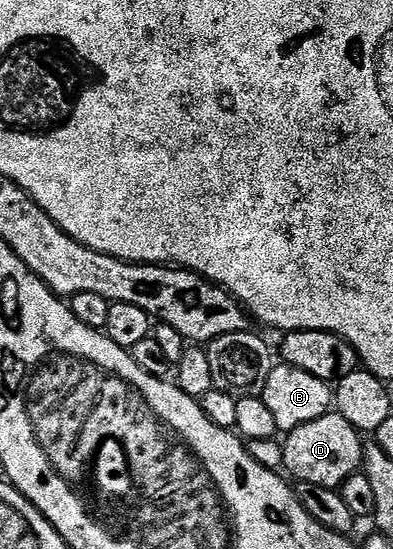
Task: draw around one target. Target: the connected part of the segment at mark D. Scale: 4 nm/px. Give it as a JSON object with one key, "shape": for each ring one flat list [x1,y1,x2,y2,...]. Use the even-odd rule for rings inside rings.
{"shape":[[332,409,317,417,317,421,305,421,305,425,297,425,297,429,286,432,282,440,282,470,292,480,300,483,338,489,350,475,356,474,362,468,364,442,364,436,359,430,349,425,345,417]]}

